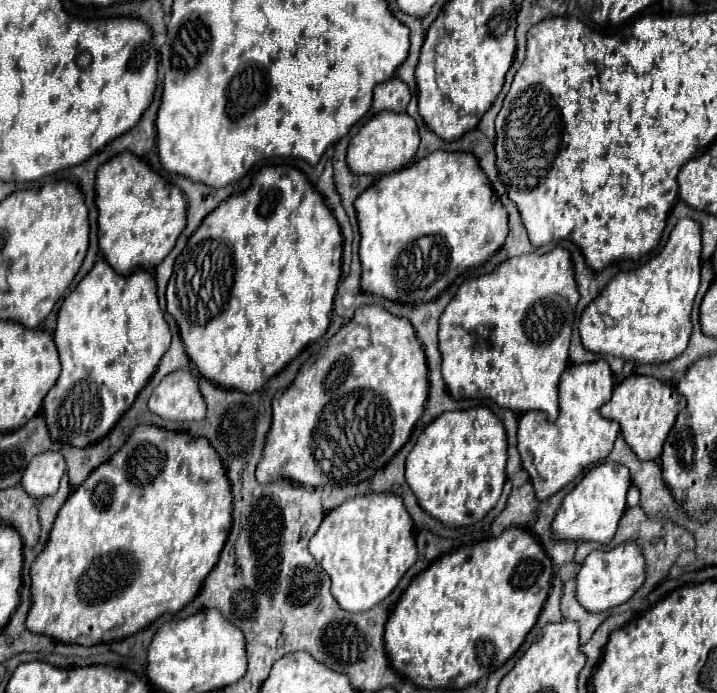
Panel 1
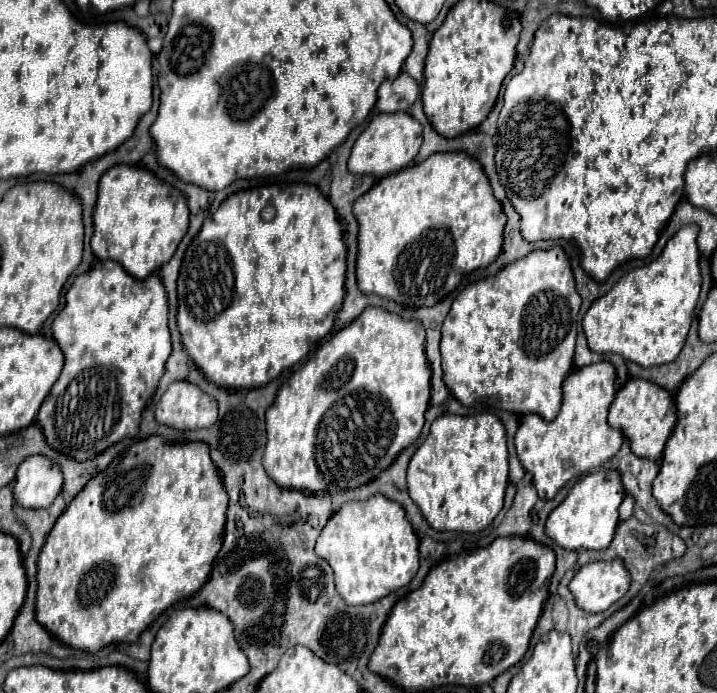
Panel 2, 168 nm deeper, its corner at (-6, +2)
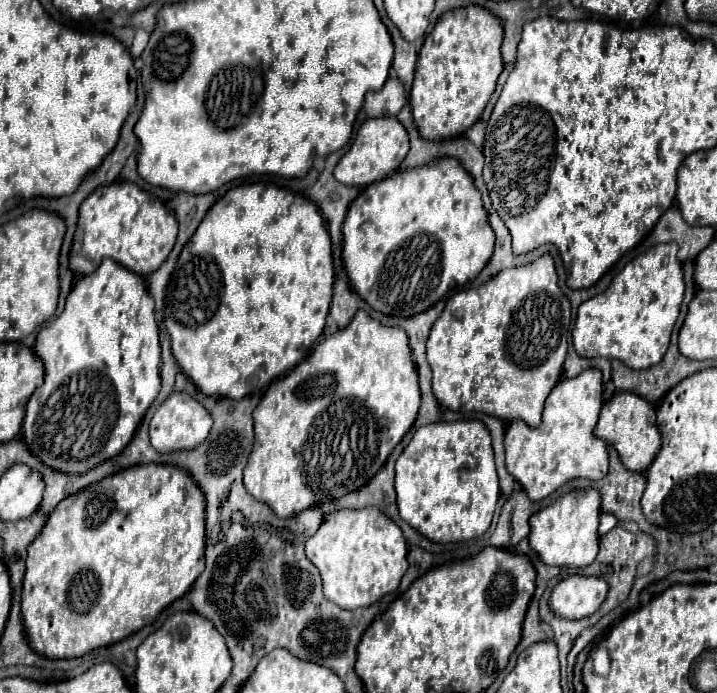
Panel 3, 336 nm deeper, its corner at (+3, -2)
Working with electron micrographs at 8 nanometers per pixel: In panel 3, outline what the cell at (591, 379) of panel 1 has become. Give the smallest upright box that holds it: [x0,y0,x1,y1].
[506,368,608,502]

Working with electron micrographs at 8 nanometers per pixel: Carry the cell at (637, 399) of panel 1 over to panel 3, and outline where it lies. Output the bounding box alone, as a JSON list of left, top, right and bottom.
[596,392,662,472]

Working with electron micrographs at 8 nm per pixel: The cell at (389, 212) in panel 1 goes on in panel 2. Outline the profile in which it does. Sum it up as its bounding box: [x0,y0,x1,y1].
[353,152,507,308]

